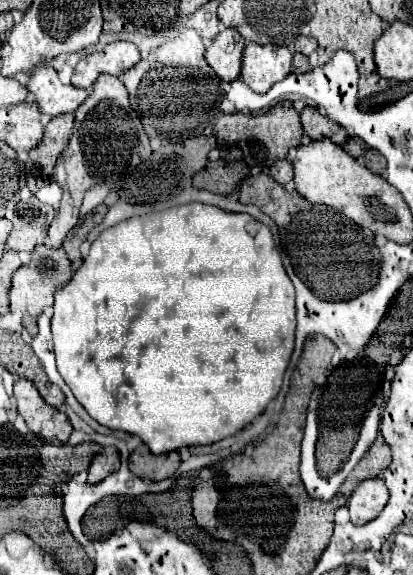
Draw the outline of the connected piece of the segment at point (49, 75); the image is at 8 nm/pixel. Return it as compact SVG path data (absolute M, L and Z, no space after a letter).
M38 67L30 75L28 91L34 93L40 111L48 117L74 113L78 105L90 95L90 91L74 85L64 85L52 67Z

